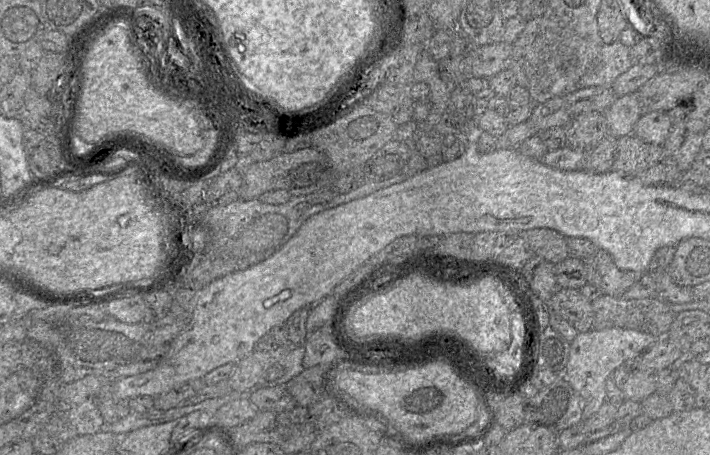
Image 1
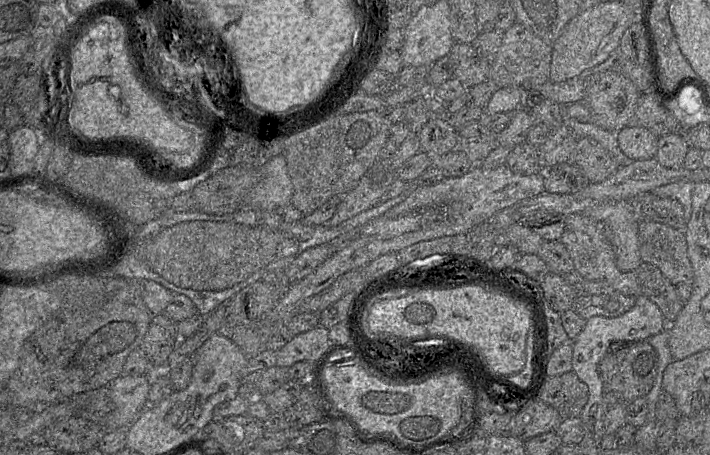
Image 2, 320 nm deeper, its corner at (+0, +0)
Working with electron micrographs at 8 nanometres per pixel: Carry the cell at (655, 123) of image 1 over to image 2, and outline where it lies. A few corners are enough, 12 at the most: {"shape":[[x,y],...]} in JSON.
{"shape":[[640,126],[616,133],[630,162],[656,158],[659,137]]}

